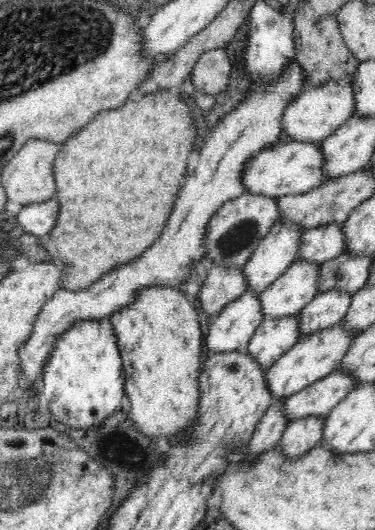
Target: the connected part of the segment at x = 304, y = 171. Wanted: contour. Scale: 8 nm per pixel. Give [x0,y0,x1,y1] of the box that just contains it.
[241,140,326,198]

